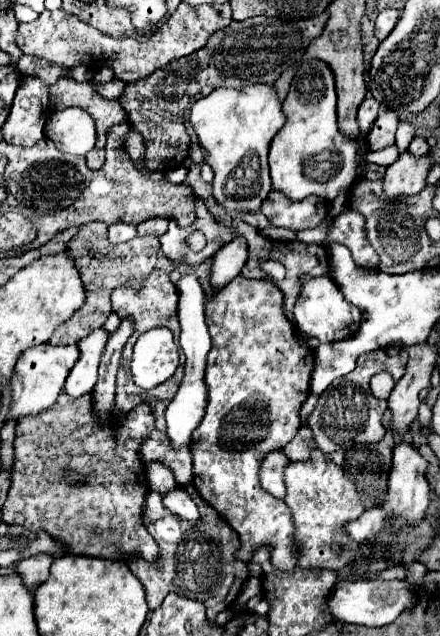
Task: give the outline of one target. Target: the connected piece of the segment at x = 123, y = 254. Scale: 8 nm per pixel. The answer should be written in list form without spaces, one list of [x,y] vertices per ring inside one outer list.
[[[95,221],[91,225],[83,225],[81,231],[69,243],[67,251],[71,253],[75,265],[79,265],[81,279],[87,289],[87,299],[85,299],[83,307],[69,321],[65,321],[63,325],[59,325],[55,329],[49,343],[51,345],[71,345],[71,343],[77,343],[83,337],[87,337],[87,333],[91,333],[91,329],[101,329],[105,325],[107,317],[111,315],[111,293],[117,287],[127,287],[127,285],[135,285],[135,289],[139,289],[139,285],[143,285],[147,275],[155,269],[159,249],[161,249],[161,245],[159,245],[157,237],[137,237],[137,239],[131,239],[131,241],[123,243],[121,247],[117,247],[117,245],[109,243],[105,223]]]

